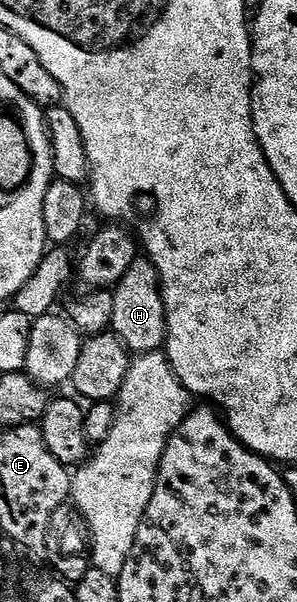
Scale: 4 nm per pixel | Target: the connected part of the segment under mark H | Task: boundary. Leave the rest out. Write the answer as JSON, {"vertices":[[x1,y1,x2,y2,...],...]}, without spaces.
{"vertices":[[138,257,113,288,116,309,112,313,112,331,135,356,163,350,166,342,166,306,162,300,162,288,154,291,154,283,161,283,158,270,149,259]]}

